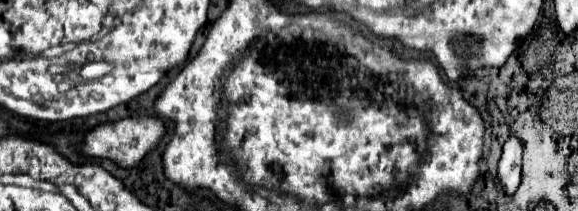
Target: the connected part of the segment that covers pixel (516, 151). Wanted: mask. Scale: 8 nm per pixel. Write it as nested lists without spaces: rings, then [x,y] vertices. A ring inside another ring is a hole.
[[[511,134],[503,144],[503,156],[499,162],[499,184],[505,194],[513,194],[521,182],[521,140]]]

